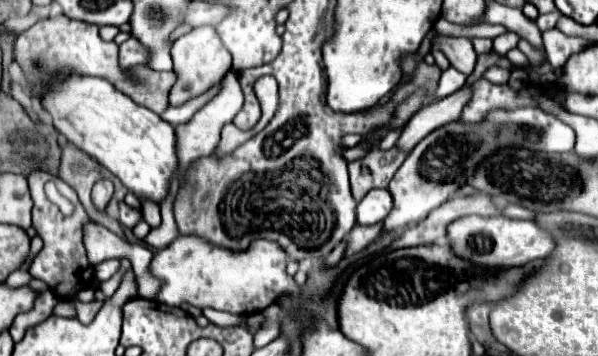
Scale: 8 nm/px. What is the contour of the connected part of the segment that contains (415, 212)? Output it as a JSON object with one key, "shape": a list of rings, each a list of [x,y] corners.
{"shape":[[[522,107],[514,111],[494,109],[488,113],[488,117],[482,123],[468,125],[462,121],[452,121],[436,131],[432,131],[428,137],[424,137],[406,157],[398,173],[388,185],[388,191],[394,199],[394,207],[384,221],[384,231],[390,231],[394,227],[410,227],[416,225],[420,219],[424,219],[432,209],[440,207],[460,185],[466,183],[468,175],[474,173],[476,165],[494,149],[500,147],[528,147],[528,149],[540,149],[540,151],[572,151],[574,149],[576,135],[572,127],[562,123],[550,113],[544,113],[542,109],[534,107]]]}

